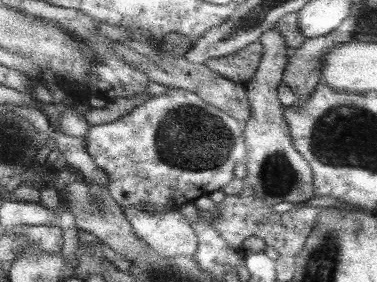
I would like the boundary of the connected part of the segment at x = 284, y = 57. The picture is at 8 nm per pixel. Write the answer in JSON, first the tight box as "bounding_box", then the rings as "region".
{"bounding_box":[244,29,315,205],"region":[[[276,29],[266,31],[260,39],[263,44],[263,60],[255,76],[245,84],[251,109],[251,118],[244,126],[247,146],[245,186],[253,188],[259,200],[269,205],[305,203],[315,197],[311,164],[295,147],[294,137],[285,118],[285,106],[277,97],[277,89],[284,82],[292,51]]]}

